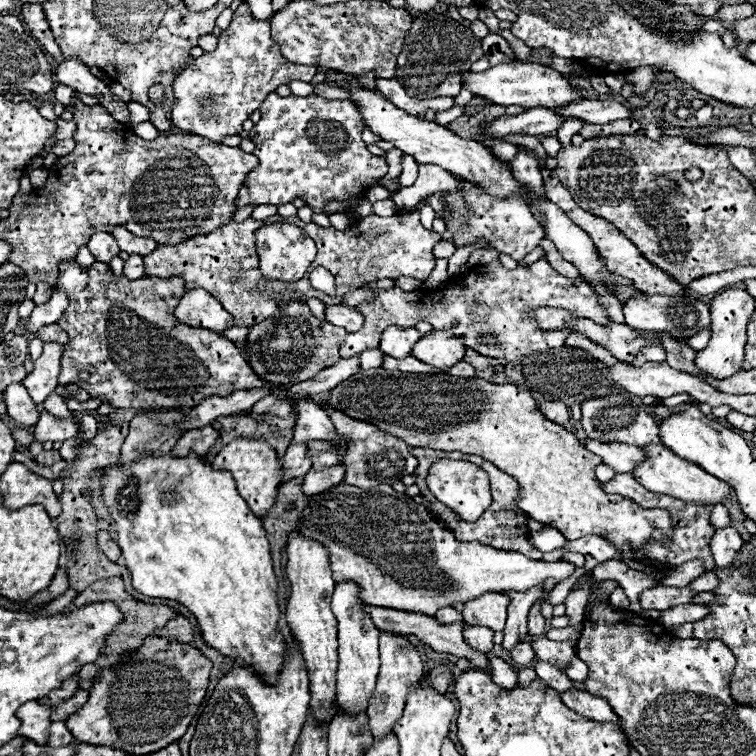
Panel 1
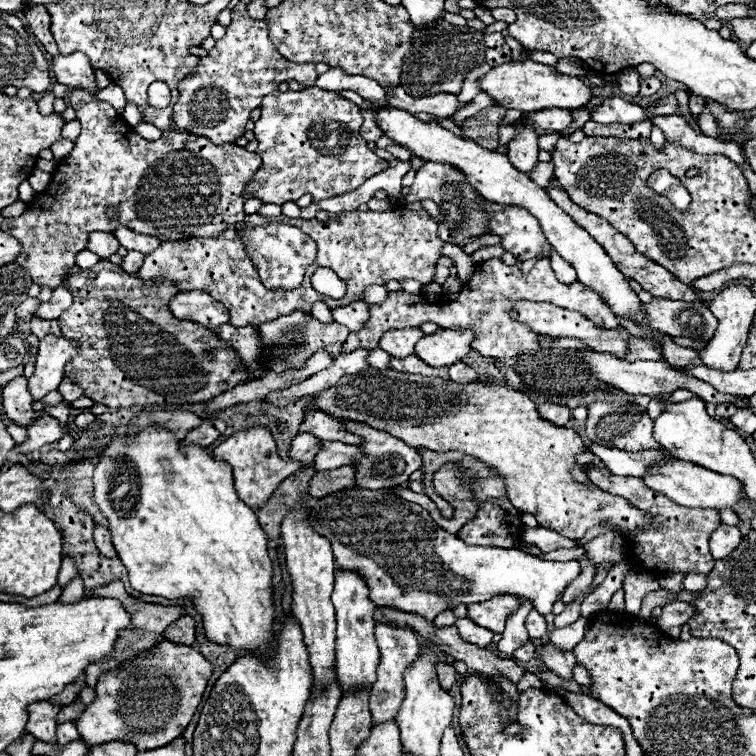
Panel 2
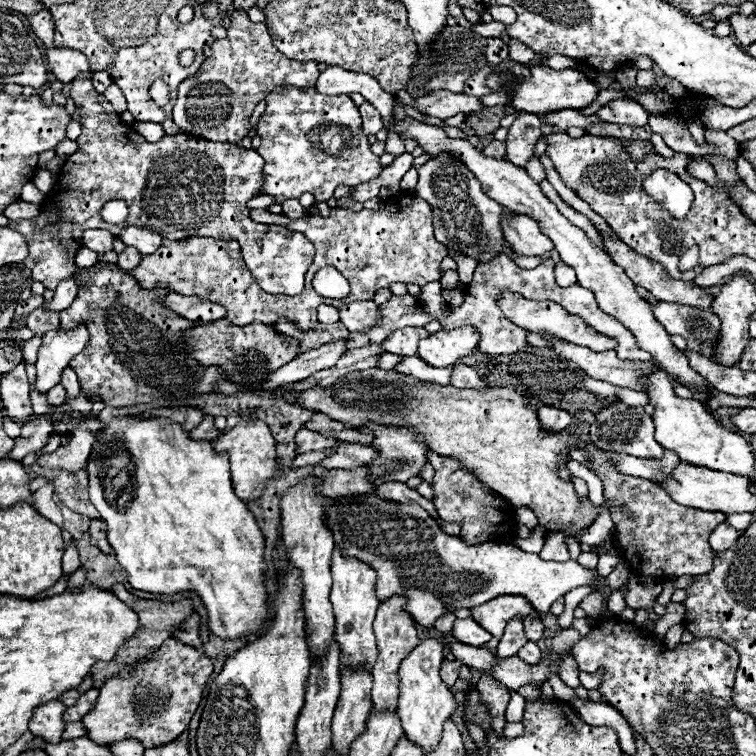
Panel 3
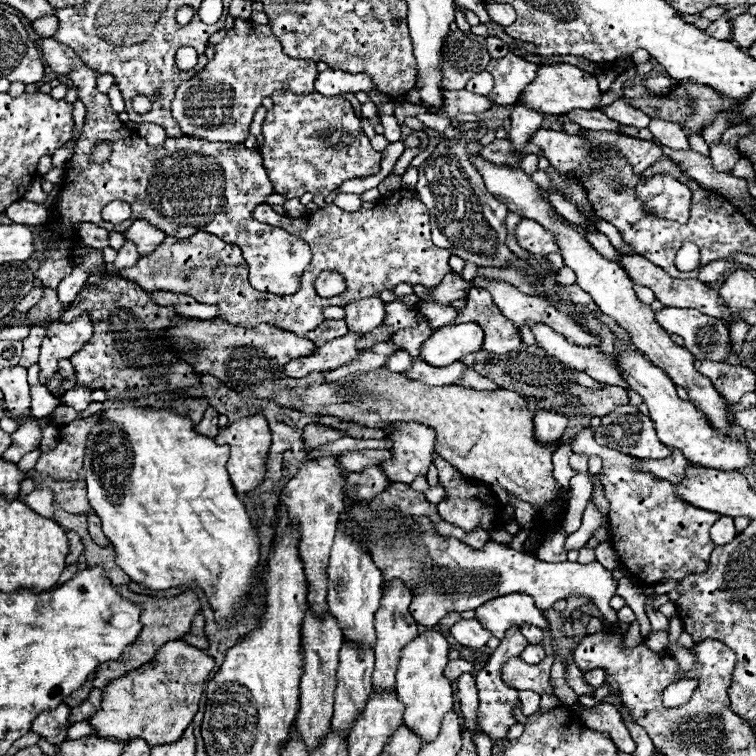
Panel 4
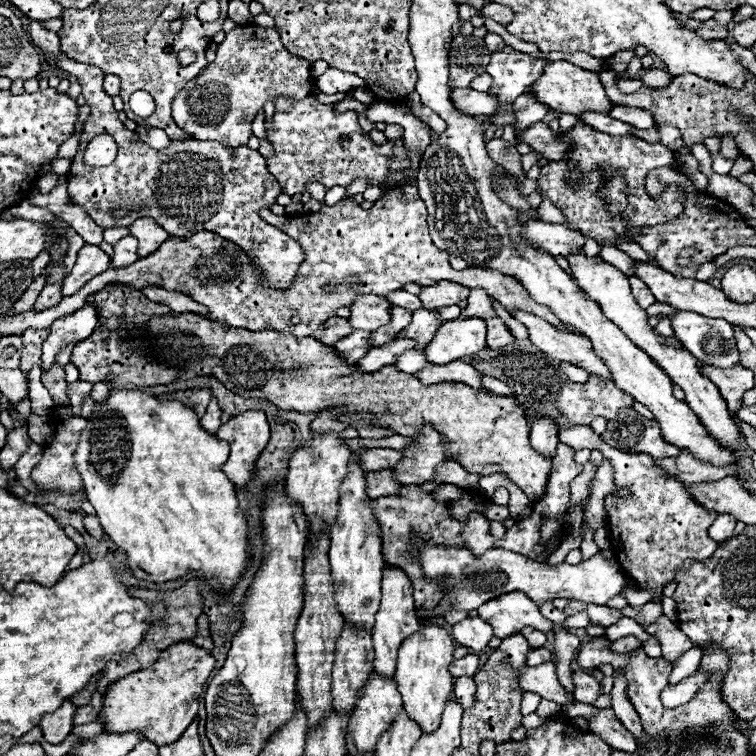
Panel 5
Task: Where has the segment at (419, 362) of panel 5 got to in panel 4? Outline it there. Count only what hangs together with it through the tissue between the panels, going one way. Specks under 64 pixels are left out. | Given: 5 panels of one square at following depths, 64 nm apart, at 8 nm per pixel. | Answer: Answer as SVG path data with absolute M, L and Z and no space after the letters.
M394 352L388 360L386 360L386 368L388 370L396 370L396 372L404 372L404 370L408 370L410 368L410 362L412 362L412 358L406 354L406 352Z

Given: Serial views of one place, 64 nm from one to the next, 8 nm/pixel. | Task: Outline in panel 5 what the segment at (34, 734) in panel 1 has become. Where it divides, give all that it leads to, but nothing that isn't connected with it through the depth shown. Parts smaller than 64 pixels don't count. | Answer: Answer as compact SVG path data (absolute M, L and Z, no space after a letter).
M68 700L52 714L44 716L40 722L38 722L38 728L42 730L44 738L50 742L50 744L60 744L66 740L66 736L70 734L72 730L72 716L74 716L74 710L76 706L72 706Z

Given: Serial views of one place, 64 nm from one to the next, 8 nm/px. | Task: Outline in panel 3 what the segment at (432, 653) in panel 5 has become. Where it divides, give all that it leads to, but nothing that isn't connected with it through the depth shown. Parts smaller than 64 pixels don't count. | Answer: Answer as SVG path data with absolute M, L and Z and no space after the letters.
M436 638L422 640L408 658L400 664L400 700L398 700L398 716L402 720L404 736L412 744L420 744L422 752L434 752L440 742L440 732L444 722L452 716L456 702L448 686L440 680L440 664L444 662L444 644Z

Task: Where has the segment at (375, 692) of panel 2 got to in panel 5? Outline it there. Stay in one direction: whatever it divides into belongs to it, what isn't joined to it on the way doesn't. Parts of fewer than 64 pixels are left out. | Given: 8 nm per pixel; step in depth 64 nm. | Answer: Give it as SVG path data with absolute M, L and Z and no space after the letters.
M386 566L384 578L382 578L382 602L380 602L380 610L376 612L376 624L374 624L374 652L376 652L374 670L378 676L384 676L384 678L394 676L398 648L402 646L404 638L412 636L418 630L420 630L420 622L414 616L412 582L400 568Z

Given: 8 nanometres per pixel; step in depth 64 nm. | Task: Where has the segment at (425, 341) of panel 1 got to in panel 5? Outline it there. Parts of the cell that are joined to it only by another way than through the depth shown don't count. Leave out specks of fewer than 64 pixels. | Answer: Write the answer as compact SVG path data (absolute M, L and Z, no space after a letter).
M480 318L444 322L426 346L426 358L432 364L444 366L462 356L476 354L486 348L486 322Z

